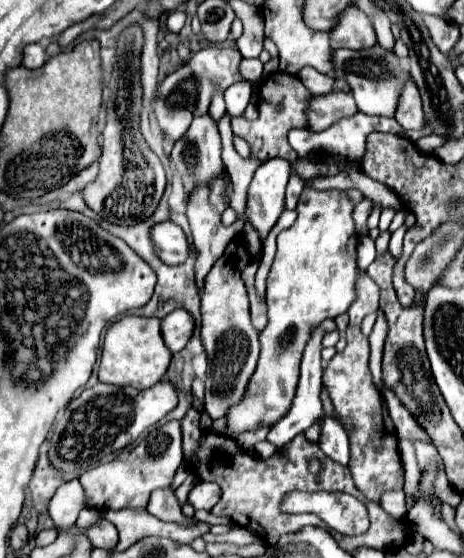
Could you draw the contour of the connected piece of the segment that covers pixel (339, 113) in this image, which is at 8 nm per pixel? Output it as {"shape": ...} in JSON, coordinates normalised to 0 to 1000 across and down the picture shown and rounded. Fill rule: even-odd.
{"shape":[[[709,165],[696,172],[675,172],[662,190],[662,233],[696,237],[726,215],[761,208],[765,201],[765,179],[756,168]]]}

